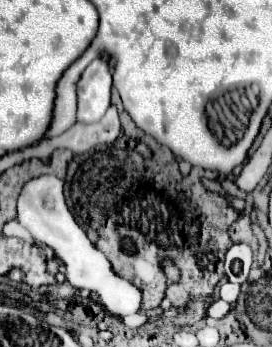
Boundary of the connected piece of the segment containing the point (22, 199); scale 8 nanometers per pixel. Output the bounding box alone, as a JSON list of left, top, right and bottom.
[17,179,113,289]

